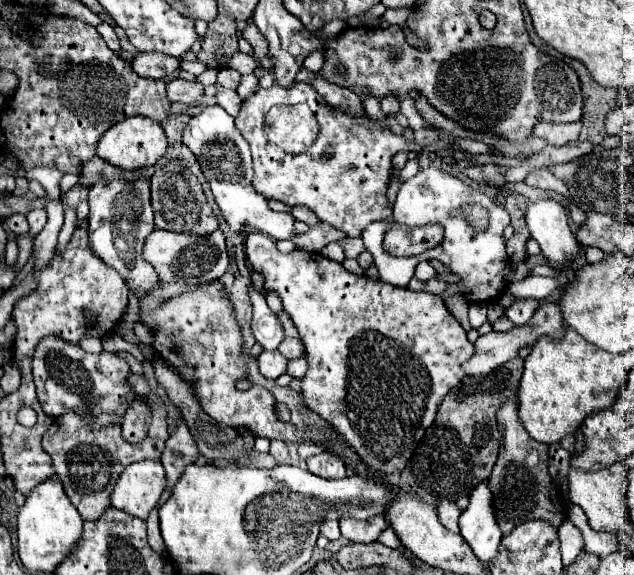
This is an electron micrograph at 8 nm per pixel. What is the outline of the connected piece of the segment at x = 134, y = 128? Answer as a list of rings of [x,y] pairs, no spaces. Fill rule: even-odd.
[[[132,116],[126,118],[114,126],[110,126],[100,142],[98,142],[98,150],[96,154],[100,158],[104,158],[106,162],[124,168],[124,170],[136,170],[136,168],[144,168],[144,166],[152,166],[156,164],[166,152],[166,134],[162,130],[160,124],[156,124],[152,118],[146,116]]]

